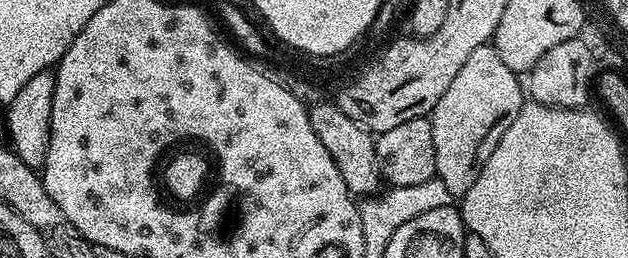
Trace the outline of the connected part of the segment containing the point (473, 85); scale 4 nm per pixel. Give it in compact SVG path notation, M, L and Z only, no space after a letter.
M486 45L467 57L463 69L455 73L455 81L447 85L447 93L443 93L433 107L431 137L435 137L436 176L447 185L453 197L465 195L467 189L475 185L483 157L489 154L495 142L495 132L521 111L523 83L517 79L520 79L518 72L507 69L503 57L499 57L494 47Z

